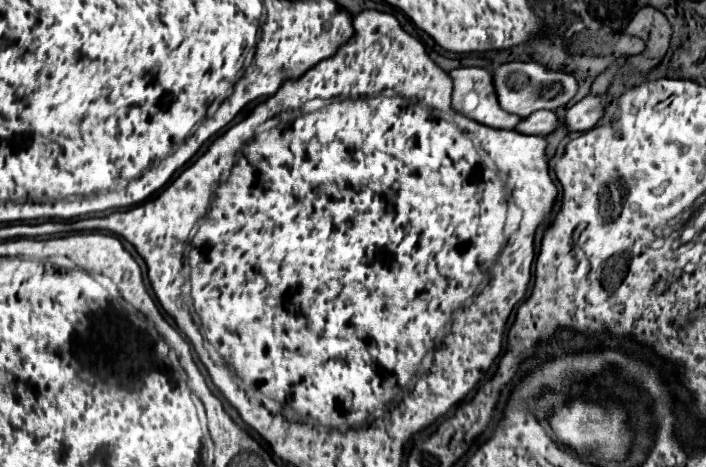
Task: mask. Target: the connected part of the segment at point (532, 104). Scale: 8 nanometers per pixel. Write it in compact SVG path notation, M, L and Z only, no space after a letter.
M510 62L494 70L494 84L498 102L506 112L514 112L522 118L530 116L536 110L556 110L566 106L578 92L578 82L572 74L548 70L536 62Z

